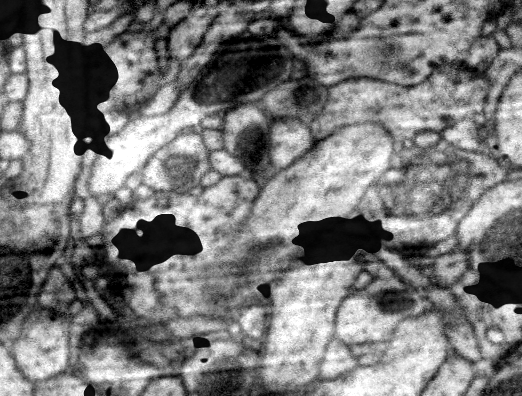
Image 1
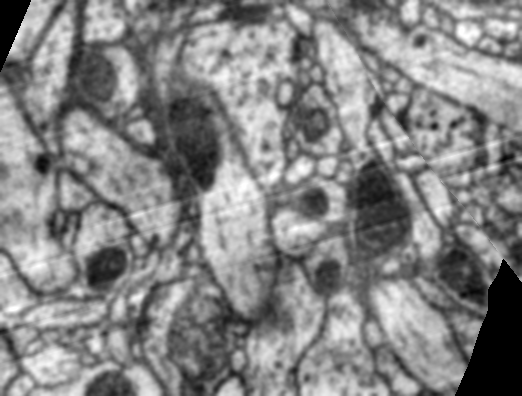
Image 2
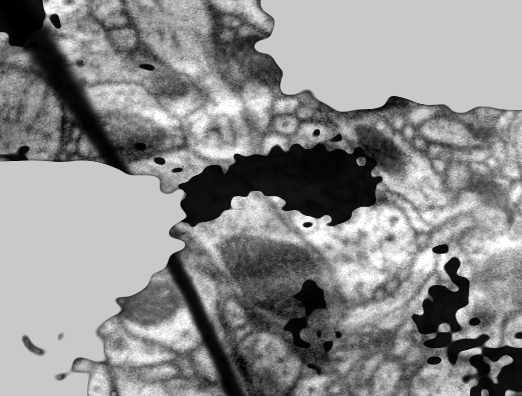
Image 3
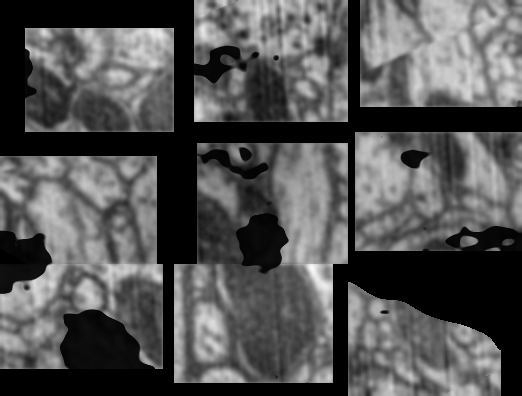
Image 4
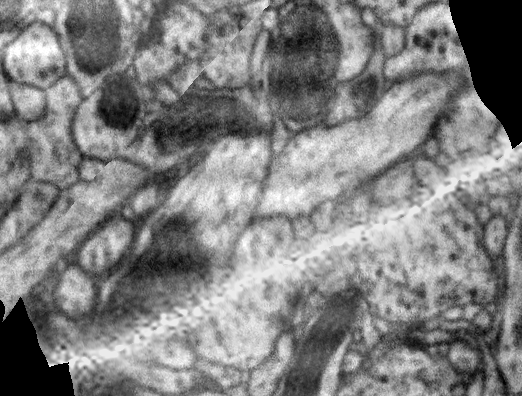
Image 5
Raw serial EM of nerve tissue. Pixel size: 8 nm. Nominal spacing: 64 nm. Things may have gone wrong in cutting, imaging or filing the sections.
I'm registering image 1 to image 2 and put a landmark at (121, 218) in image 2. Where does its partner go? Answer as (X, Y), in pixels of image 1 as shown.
(342, 305)

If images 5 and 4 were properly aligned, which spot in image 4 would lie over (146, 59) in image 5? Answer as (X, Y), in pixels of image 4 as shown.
(87, 68)

